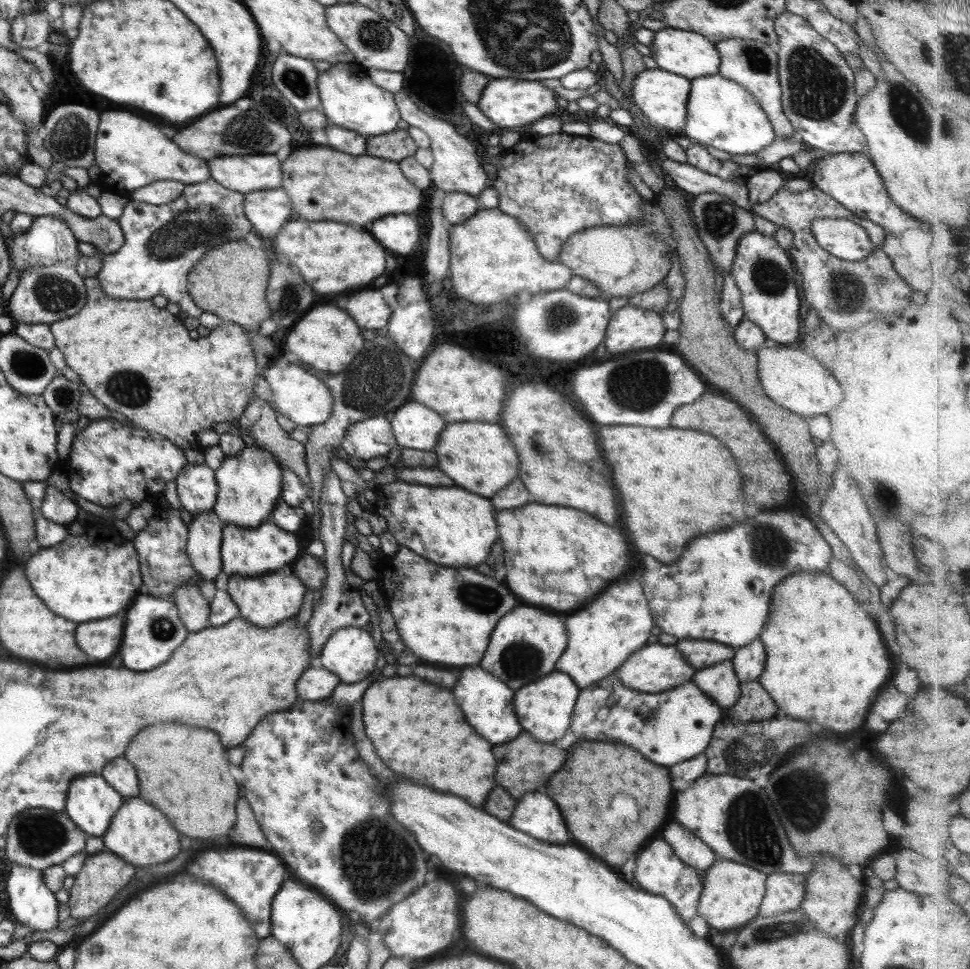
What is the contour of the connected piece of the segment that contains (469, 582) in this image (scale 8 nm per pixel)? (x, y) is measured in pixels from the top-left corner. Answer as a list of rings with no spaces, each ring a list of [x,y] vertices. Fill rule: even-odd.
[[[398,546],[392,555],[383,555],[375,563],[397,634],[417,658],[431,664],[477,664],[495,622],[515,606],[515,598],[499,582],[475,570],[431,564],[405,547]]]

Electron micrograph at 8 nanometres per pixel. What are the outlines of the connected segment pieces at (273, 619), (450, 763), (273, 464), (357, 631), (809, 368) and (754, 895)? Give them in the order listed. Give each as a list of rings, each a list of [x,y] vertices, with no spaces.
[[[280,571],[260,575],[231,575],[227,581],[226,593],[236,604],[238,614],[248,623],[258,627],[272,627],[297,614],[301,606],[304,584],[293,573]]]
[[[417,676],[403,678],[385,678],[371,684],[363,691],[361,698],[363,726],[367,738],[373,742],[377,756],[385,762],[385,766],[401,778],[411,778],[421,786],[431,790],[439,790],[445,794],[455,794],[463,798],[471,806],[481,806],[493,788],[495,774],[495,758],[491,754],[491,744],[475,734],[475,730],[465,722],[455,698],[449,690],[423,682]]]
[[[257,444],[244,445],[236,455],[225,456],[214,470],[218,491],[212,507],[213,514],[220,518],[222,526],[234,524],[240,529],[257,528],[269,519],[271,510],[279,502],[282,469],[271,452]]]
[[[346,626],[338,628],[329,636],[318,656],[321,667],[335,674],[341,683],[351,684],[372,676],[373,668],[376,668],[375,660],[377,660],[378,649],[372,636],[364,628]]]
[[[766,339],[754,352],[758,381],[763,394],[775,404],[798,414],[803,418],[826,415],[842,397],[841,387],[836,378],[815,357],[801,347],[780,345]]]
[[[717,858],[716,861],[703,872],[701,876],[702,891],[698,898],[697,914],[711,930],[735,930],[749,919],[756,916],[765,894],[766,876],[744,864]]]

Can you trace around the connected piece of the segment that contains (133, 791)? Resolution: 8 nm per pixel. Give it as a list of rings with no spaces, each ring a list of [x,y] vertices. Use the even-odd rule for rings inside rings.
[[[113,758],[105,763],[100,775],[123,798],[137,796],[137,778],[133,766],[125,758]]]

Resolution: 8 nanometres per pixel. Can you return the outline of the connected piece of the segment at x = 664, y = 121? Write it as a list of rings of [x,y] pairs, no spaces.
[[[658,68],[645,69],[632,78],[631,100],[642,112],[644,118],[657,128],[682,130],[689,90],[690,81],[678,74],[671,74]]]

